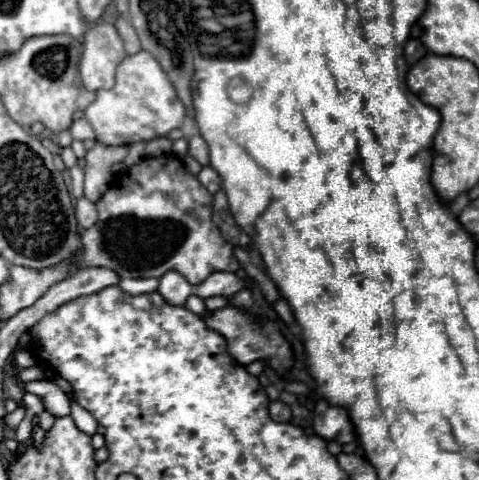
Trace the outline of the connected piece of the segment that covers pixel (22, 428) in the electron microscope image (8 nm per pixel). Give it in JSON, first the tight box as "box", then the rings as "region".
{"box":[16,395,44,444],"region":[[[34,395],[34,397],[36,397],[38,403],[40,403],[38,409],[28,409],[25,405],[26,415],[16,429],[16,440],[20,444],[25,444],[30,439],[33,430],[32,419],[44,410],[41,399],[36,395]]]}

